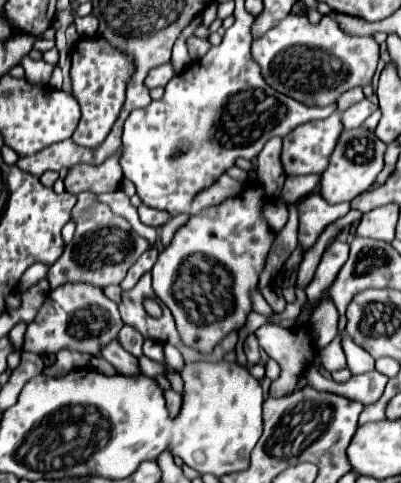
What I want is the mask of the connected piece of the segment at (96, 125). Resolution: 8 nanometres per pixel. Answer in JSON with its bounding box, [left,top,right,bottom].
[69,36,133,148]

